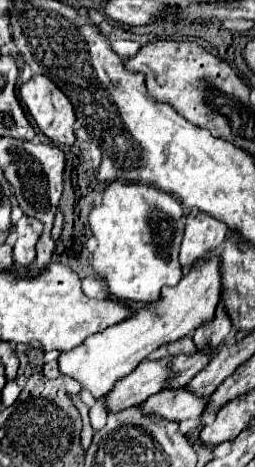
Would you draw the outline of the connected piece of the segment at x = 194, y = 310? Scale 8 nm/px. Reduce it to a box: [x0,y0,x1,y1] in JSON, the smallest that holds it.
[58,253,222,399]

